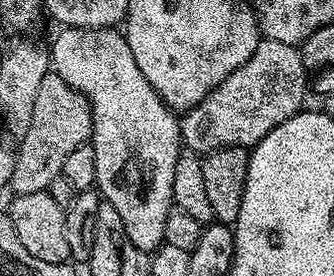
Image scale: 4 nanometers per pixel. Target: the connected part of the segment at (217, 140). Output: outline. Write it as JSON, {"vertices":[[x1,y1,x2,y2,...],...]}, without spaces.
{"vertices":[[261,38,251,58,243,62,221,85,215,86,202,101,180,117,184,147,198,154,214,152,227,146,252,149,267,134,271,134,271,130,275,130,283,122,287,122,302,111,304,104,301,103,305,100,305,88,307,92,305,75,307,75,305,63,301,61,301,53,294,45]]}

